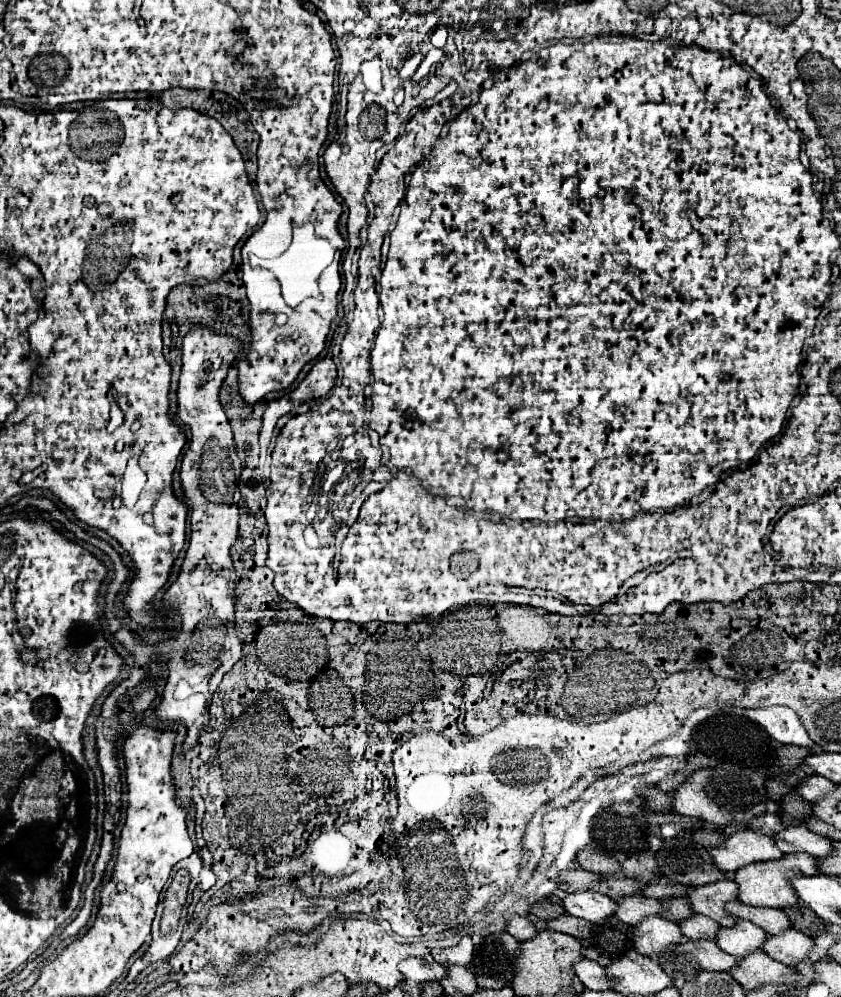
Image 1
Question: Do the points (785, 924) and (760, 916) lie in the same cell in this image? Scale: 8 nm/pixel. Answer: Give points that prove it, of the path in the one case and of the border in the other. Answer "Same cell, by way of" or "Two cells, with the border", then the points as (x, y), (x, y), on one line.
Same cell, by way of (773, 920)

